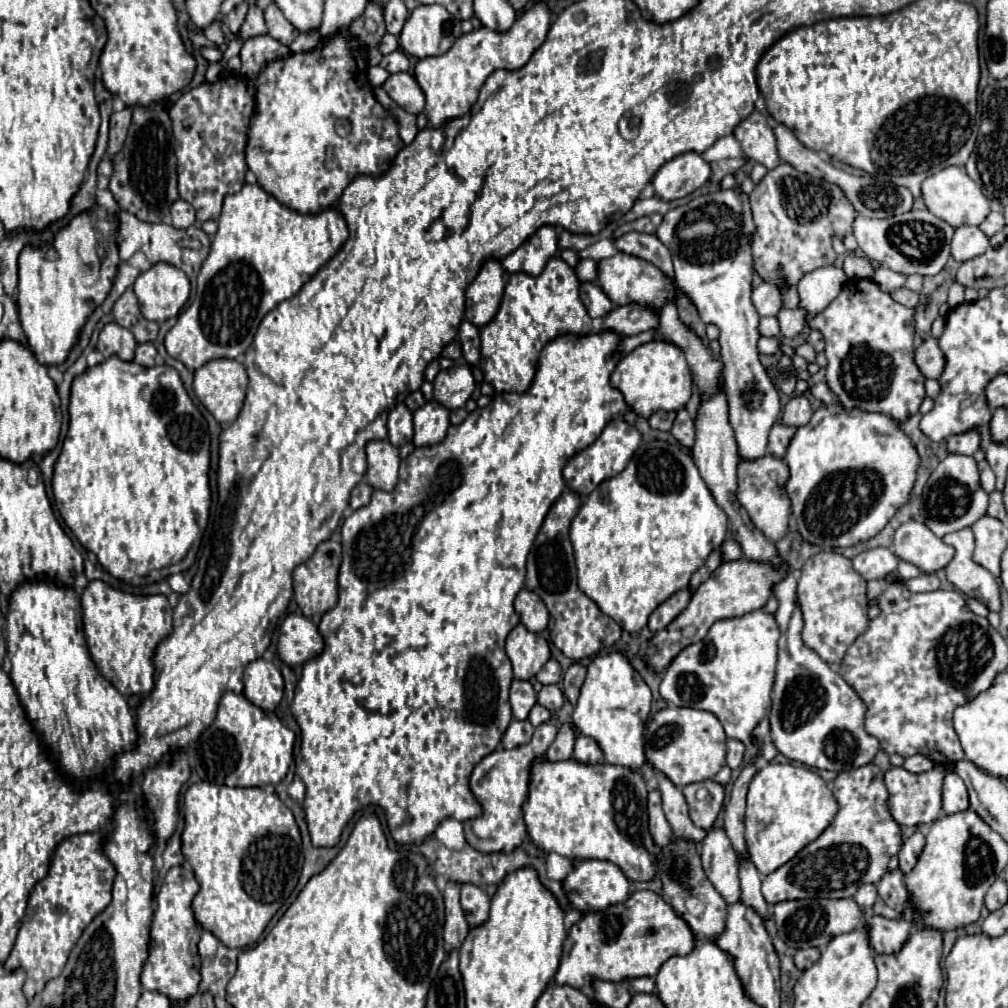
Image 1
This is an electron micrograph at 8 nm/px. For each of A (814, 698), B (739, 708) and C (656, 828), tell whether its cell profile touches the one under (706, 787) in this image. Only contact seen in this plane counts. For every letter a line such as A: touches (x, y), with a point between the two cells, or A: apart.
A: apart
B: apart
C: apart

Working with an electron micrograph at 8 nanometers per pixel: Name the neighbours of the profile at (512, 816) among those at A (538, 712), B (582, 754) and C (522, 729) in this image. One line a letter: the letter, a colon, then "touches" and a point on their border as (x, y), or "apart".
A: touches (543, 722)
B: apart
C: touches (519, 745)

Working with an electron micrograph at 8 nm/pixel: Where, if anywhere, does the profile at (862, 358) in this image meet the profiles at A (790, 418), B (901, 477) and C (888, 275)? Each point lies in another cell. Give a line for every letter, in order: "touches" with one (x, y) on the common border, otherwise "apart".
A: apart
B: touches (870, 410)
C: touches (879, 286)

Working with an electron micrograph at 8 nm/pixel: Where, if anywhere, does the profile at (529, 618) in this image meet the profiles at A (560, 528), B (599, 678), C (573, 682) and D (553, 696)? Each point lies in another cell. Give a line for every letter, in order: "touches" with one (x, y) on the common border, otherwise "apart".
A: touches (543, 603)
B: apart
C: apart
D: apart

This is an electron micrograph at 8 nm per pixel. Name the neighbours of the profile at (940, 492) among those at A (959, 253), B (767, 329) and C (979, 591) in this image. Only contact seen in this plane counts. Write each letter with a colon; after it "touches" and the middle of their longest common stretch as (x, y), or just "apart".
A: apart
B: apart
C: touches (956, 531)

